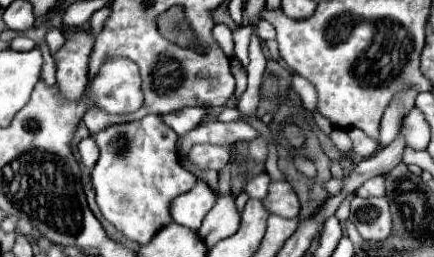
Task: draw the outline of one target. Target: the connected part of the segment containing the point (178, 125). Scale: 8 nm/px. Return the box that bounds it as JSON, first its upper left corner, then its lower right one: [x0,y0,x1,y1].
[162,108,206,136]

